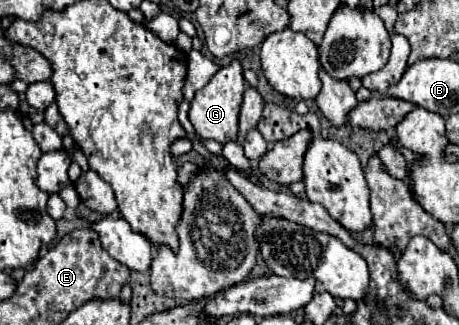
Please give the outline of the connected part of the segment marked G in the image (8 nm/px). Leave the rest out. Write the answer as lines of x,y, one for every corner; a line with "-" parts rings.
232,61
228,67
220,67
218,73
208,81
206,87
202,87
200,91
196,91
188,117
190,123
194,125
196,133
202,139
214,139
218,143
228,143
228,141
236,141
238,135
238,113
240,113
240,105
242,105
242,93
246,89
246,81
242,77
242,67
238,61

